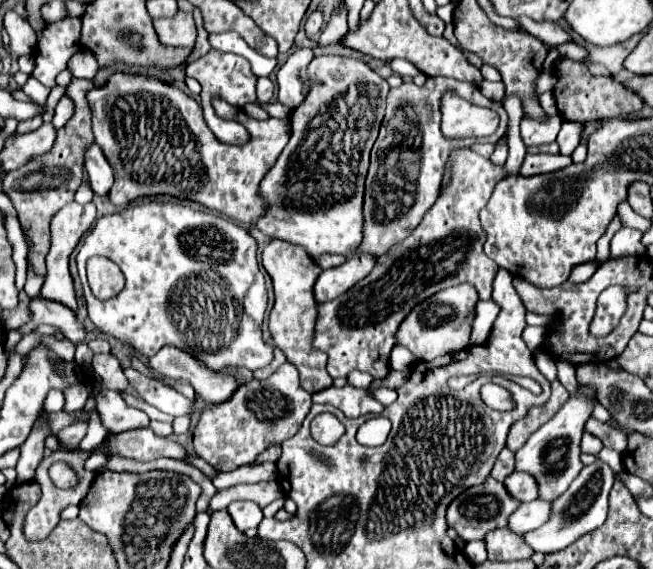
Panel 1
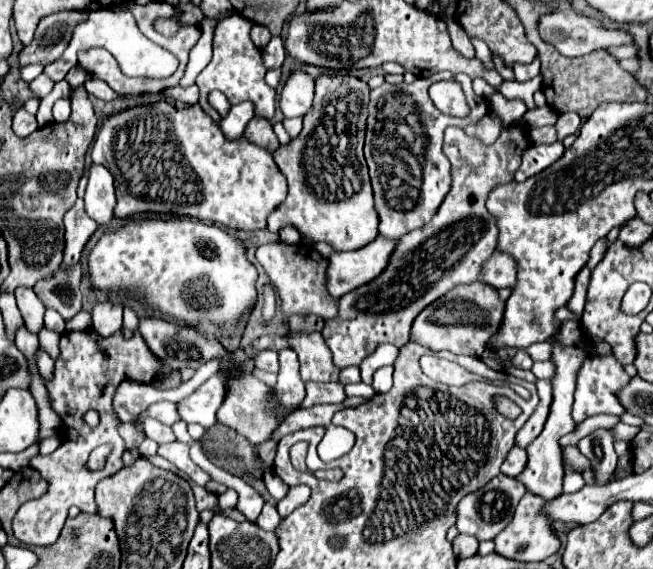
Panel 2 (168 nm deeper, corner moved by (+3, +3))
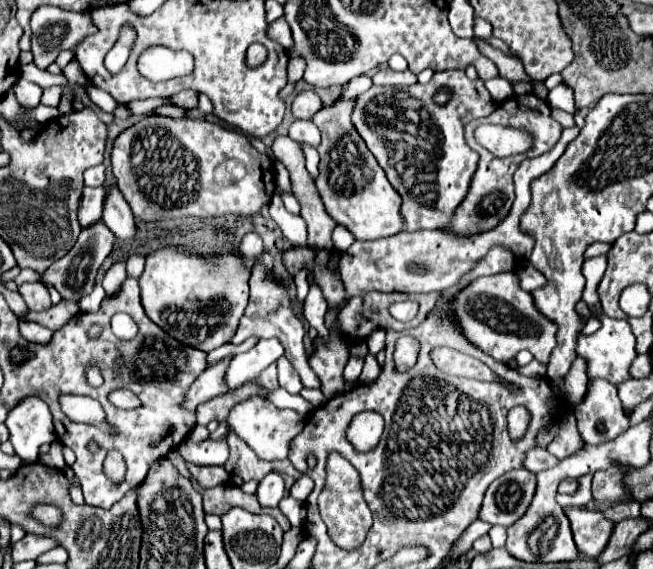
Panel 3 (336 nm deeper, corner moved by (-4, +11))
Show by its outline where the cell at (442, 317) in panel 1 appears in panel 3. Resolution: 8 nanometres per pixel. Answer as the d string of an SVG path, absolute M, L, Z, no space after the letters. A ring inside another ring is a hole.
M515 272L477 278L457 294L455 314L459 318L463 334L497 362L507 364L517 356L517 352L529 350L535 360L545 366L549 364L549 356L557 344L557 328L541 312L535 312L531 294L521 290L519 276Z

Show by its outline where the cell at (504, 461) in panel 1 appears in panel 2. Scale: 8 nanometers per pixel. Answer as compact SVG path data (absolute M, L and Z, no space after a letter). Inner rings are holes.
M514 446L510 452L508 452L508 456L506 456L506 460L504 460L504 464L502 464L502 474L508 474L508 476L518 476L522 470L524 470L524 466L526 466L526 450L524 448L518 448L518 446Z

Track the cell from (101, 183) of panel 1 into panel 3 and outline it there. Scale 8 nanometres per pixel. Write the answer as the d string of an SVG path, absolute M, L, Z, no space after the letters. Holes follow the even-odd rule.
M111 188L107 192L107 200L105 200L105 210L103 210L103 220L109 226L109 230L121 238L121 240L129 240L135 236L137 232L137 224L135 224L135 216L127 204L127 200L121 196L119 188Z

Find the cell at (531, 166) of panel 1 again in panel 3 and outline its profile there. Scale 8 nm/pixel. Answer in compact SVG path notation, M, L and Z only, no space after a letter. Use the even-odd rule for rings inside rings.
M573 126L573 128L565 128L559 142L545 154L541 154L539 158L529 158L529 160L523 160L521 166L517 168L515 172L515 202L511 206L511 212L491 230L487 232L481 232L481 234L475 234L475 236L457 236L453 232L439 232L439 230L417 230L417 232L399 232L395 236L389 236L389 238L379 238L379 240L367 240L367 242L355 242L347 252L341 254L341 262L339 262L339 272L341 272L341 280L345 284L345 292L347 296L361 296L361 294L367 294L367 292L407 292L407 294L421 294L421 292L439 292L439 290L445 290L449 286L455 286L463 274L467 274L477 260L481 260L487 250L493 246L493 244L503 244L507 248L511 248L515 252L515 256L519 260L525 260L531 256L531 248L535 244L533 236L527 236L521 228L519 228L519 220L523 216L523 212L527 212L527 208L531 206L531 182L539 176L539 174L545 174L553 168L553 164L561 158L561 154L565 152L567 144L579 134L579 128ZM415 262L415 264L423 264L429 268L427 274L411 274L407 272L407 266Z

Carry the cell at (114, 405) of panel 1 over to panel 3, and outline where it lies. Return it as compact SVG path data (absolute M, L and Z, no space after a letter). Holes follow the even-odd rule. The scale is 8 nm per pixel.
M223 358L221 362L209 366L195 382L193 386L187 390L187 402L183 404L189 410L195 410L201 402L207 402L215 396L227 394L227 384L225 384L225 372L227 372L227 364L231 362L231 358Z

